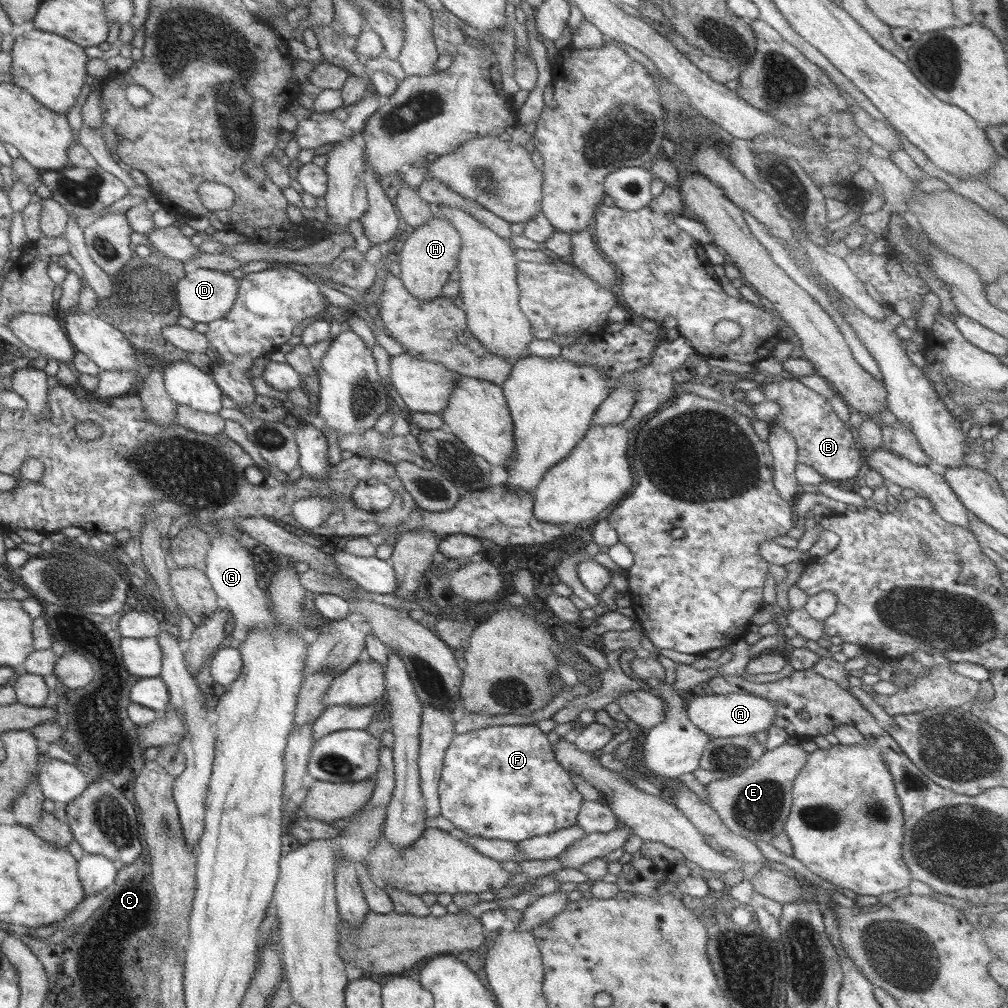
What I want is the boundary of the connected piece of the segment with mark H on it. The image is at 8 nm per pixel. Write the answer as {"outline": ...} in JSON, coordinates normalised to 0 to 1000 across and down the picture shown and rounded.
{"outline":[[[431,213],[427,220],[407,230],[397,248],[396,275],[409,295],[427,299],[438,294],[440,282],[445,279],[446,270],[452,266],[456,250],[456,234],[452,226],[444,218]]]}

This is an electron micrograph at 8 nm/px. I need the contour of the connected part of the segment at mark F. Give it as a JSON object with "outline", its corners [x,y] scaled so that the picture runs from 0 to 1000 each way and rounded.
{"outline":[[[532,718],[490,719],[447,732],[439,752],[435,788],[438,809],[464,829],[502,833],[514,836],[530,829],[538,829],[571,817],[577,799],[577,788],[566,774],[566,767],[551,752],[543,728]]]}

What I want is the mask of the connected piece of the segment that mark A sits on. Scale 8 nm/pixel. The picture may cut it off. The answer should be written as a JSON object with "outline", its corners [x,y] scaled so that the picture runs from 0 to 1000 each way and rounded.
{"outline":[[[690,686],[689,691],[682,699],[682,710],[687,718],[696,723],[704,734],[709,732],[724,732],[727,730],[742,730],[756,726],[766,720],[770,711],[771,700],[760,692],[753,692],[746,688],[706,688],[702,690]]]}

